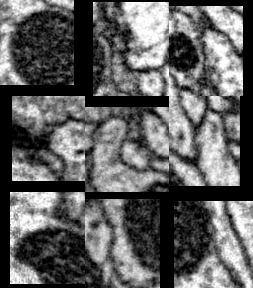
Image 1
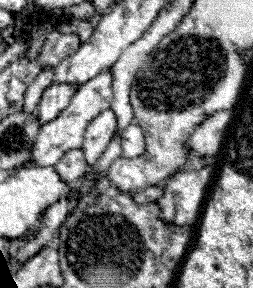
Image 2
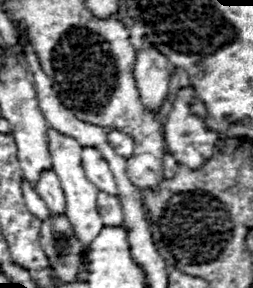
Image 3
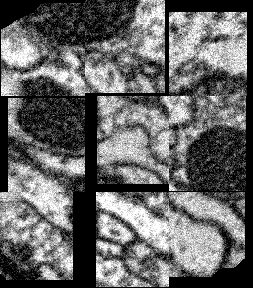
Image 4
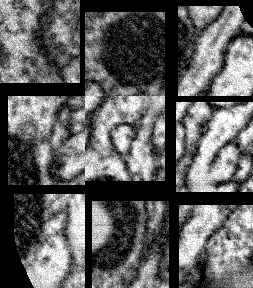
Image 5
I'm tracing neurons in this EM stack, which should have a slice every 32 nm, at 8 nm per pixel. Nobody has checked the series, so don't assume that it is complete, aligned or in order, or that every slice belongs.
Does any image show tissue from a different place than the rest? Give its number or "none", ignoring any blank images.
none

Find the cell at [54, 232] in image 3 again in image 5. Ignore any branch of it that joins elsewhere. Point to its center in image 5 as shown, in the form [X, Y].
[250, 138]

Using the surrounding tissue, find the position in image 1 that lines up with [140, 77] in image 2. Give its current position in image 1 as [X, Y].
[169, 178]

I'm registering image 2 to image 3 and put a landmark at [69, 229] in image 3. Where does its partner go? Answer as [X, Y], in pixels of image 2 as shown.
[28, 139]

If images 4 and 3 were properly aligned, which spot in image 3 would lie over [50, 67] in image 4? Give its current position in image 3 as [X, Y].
[116, 34]

